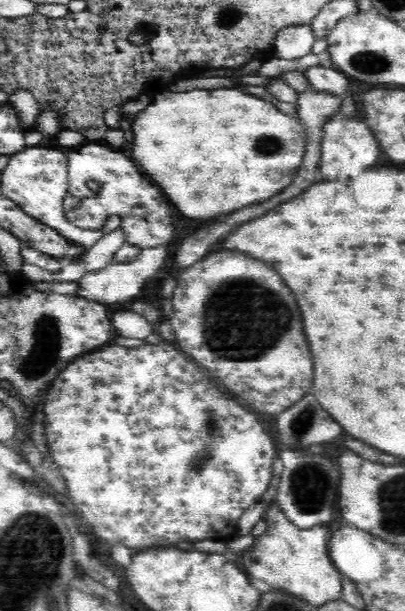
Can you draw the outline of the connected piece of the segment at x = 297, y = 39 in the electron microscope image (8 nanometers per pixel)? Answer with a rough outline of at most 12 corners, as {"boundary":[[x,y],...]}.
{"boundary":[[310,24],[284,27],[274,37],[271,53],[299,59],[311,53]]}

